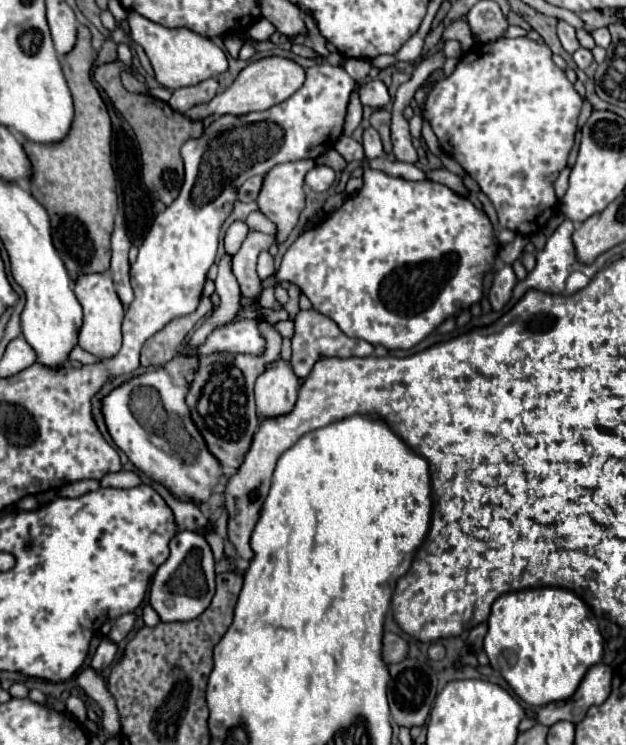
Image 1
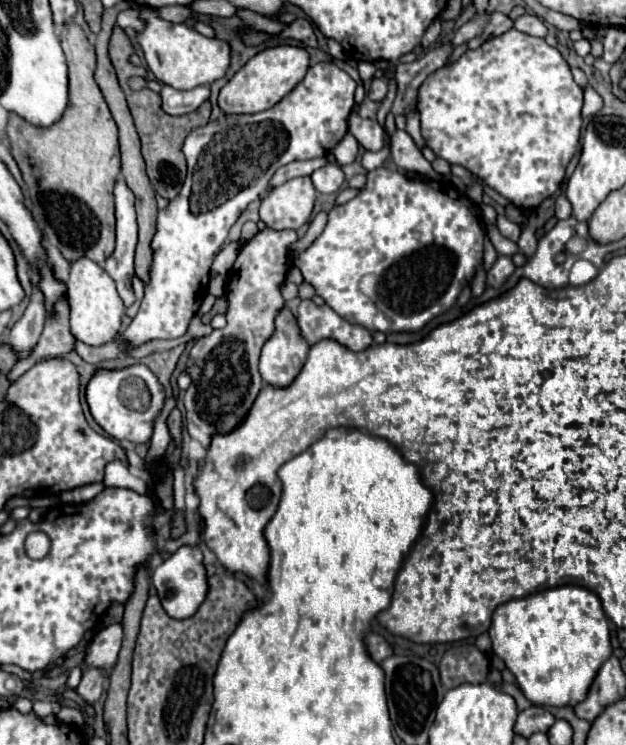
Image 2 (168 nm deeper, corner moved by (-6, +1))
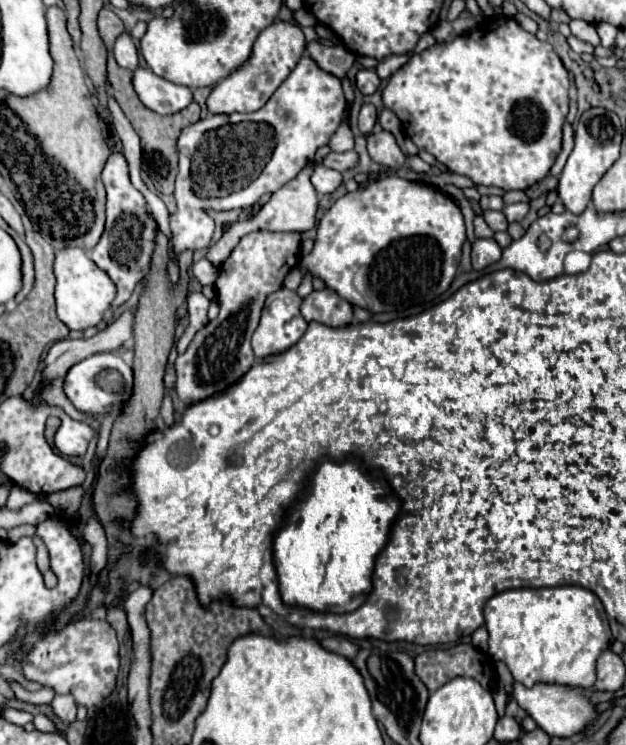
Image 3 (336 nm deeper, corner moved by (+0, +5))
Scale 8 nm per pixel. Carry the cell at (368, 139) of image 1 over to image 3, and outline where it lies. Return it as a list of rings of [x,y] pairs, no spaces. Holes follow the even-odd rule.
[[[370,103],[368,105],[362,105],[360,115],[358,115],[358,129],[364,135],[368,135],[372,131],[374,123],[376,123],[376,109],[374,109],[374,105],[370,105]]]

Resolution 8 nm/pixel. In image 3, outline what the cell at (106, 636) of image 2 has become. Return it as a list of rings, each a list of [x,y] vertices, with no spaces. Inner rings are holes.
[[[80,619],[64,625],[60,631],[42,637],[34,643],[32,651],[22,659],[22,675],[42,687],[54,689],[56,695],[70,693],[78,707],[100,705],[116,687],[120,669],[116,631],[98,619]]]

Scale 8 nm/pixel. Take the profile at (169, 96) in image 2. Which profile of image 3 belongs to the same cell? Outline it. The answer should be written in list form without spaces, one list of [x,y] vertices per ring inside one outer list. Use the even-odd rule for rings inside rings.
[[[136,67],[132,71],[132,85],[140,101],[160,115],[174,115],[192,103],[192,91],[188,87],[170,83],[148,67]]]

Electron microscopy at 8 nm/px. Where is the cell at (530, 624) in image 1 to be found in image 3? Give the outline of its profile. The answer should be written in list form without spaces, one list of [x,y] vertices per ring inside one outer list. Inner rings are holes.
[[[572,585],[502,591],[484,605],[490,655],[506,663],[514,681],[524,687],[538,681],[592,687],[596,659],[608,645],[606,617],[600,609],[602,603],[592,591]]]

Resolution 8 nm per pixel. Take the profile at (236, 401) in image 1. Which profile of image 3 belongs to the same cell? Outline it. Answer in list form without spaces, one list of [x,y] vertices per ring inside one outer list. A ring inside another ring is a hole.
[[[252,231],[244,235],[230,257],[220,265],[216,287],[216,299],[220,313],[214,321],[208,321],[192,339],[186,353],[178,355],[176,369],[176,393],[190,405],[204,397],[224,391],[236,383],[254,363],[254,351],[250,337],[260,321],[264,299],[282,287],[284,277],[300,261],[300,233],[274,233],[274,231]]]

